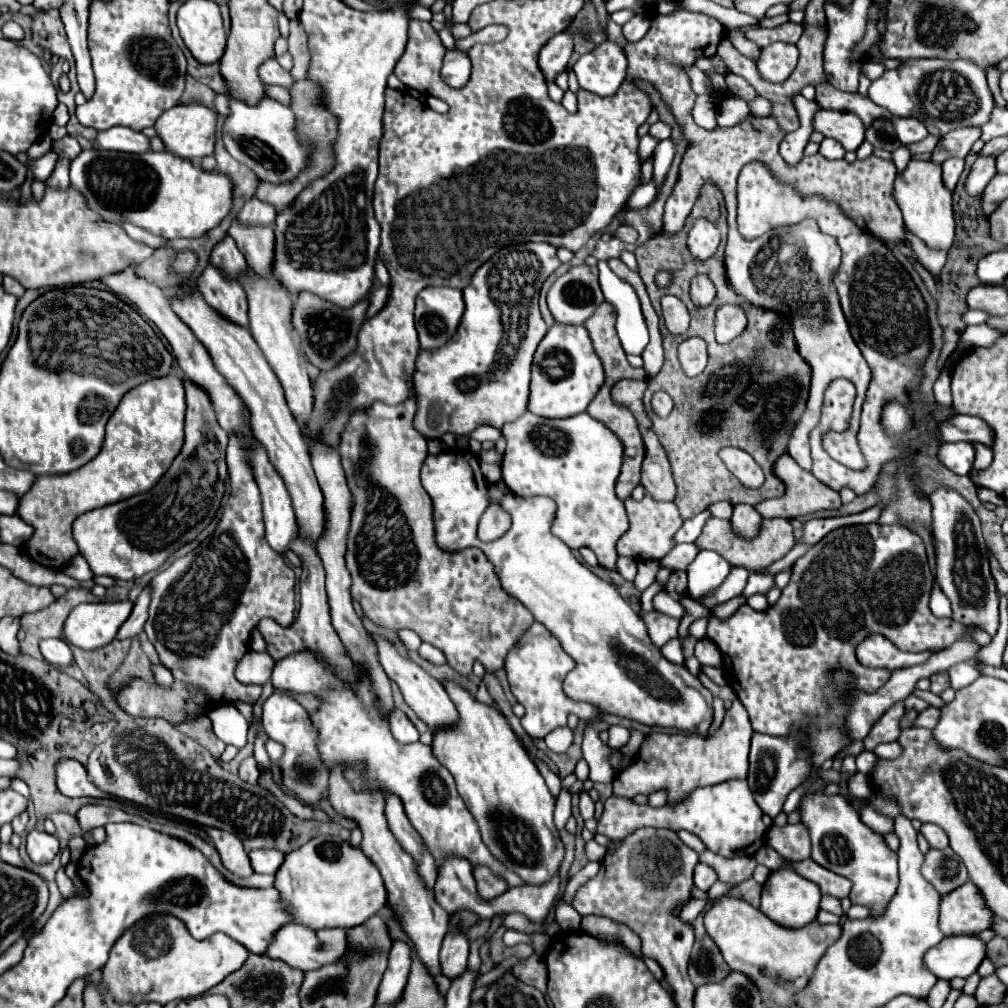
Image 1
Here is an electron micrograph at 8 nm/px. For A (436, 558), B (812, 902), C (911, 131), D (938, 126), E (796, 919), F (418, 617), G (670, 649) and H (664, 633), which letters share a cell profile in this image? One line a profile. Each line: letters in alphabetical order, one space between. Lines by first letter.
A F
B E
C
D
G
H

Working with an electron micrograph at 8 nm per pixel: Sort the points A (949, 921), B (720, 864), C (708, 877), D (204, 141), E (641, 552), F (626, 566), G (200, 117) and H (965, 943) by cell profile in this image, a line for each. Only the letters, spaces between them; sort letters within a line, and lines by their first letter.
A
B
C
D G
E
F
H

